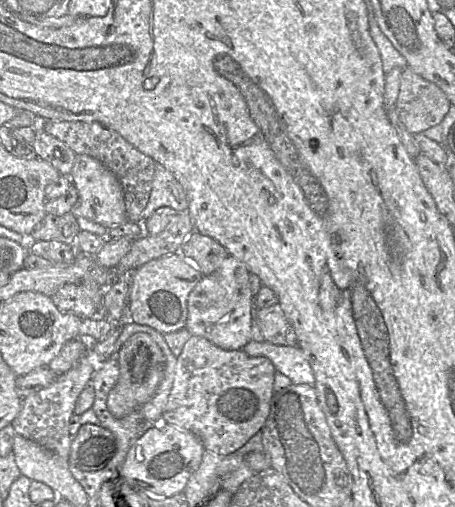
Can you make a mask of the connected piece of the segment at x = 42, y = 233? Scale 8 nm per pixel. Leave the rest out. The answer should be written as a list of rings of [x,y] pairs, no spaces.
[[[71,212],[61,216],[47,214],[31,232],[30,237],[34,241],[55,240],[76,246],[76,238],[80,231],[77,218]]]

